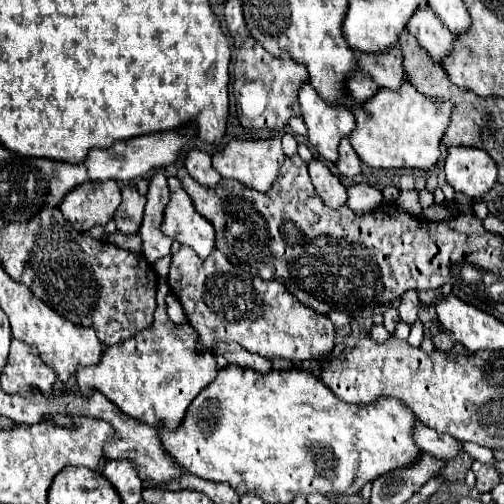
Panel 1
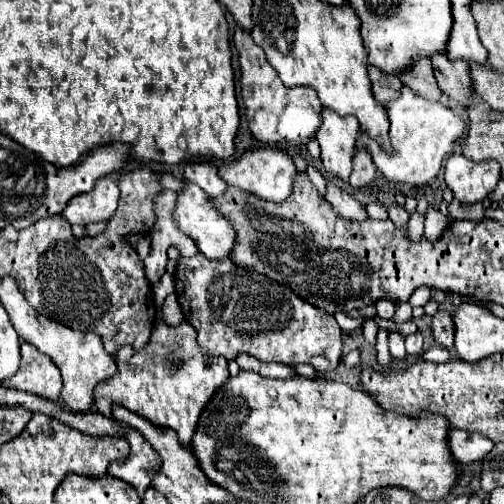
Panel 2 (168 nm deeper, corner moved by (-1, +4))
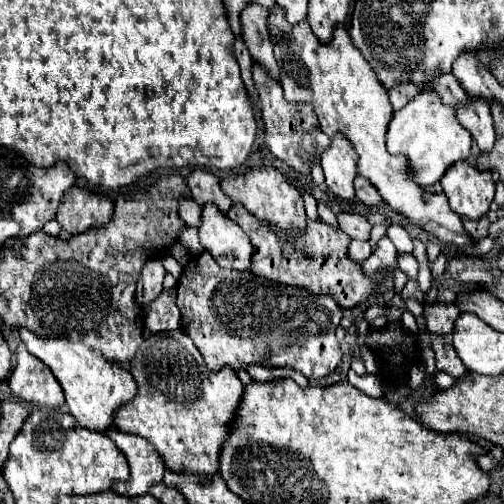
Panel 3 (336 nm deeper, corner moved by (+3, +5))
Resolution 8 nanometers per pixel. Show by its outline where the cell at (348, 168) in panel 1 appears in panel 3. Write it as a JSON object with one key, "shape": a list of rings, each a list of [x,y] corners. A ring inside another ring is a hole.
{"shape":[[[361,175],[355,177],[355,195],[365,205],[381,205],[383,203],[379,191],[365,177],[361,177]]]}

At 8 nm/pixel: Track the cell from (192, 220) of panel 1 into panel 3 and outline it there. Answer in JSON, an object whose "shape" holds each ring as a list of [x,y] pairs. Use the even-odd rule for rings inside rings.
{"shape":[[[213,203],[203,205],[197,231],[205,251],[209,251],[221,267],[249,271],[253,247],[247,241],[247,235],[239,225],[235,225],[235,221],[215,209]]]}

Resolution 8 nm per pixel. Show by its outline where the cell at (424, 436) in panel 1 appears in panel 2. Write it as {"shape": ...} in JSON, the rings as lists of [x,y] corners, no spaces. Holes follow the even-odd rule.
{"shape":[[[451,430],[449,446],[451,446],[451,454],[457,458],[457,462],[471,464],[471,462],[481,462],[491,452],[493,442],[483,434]]]}

